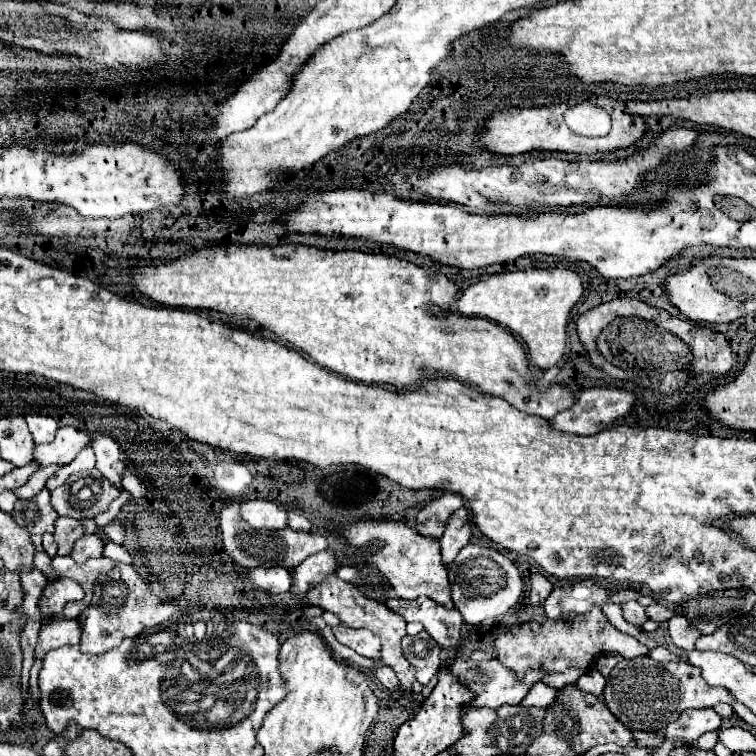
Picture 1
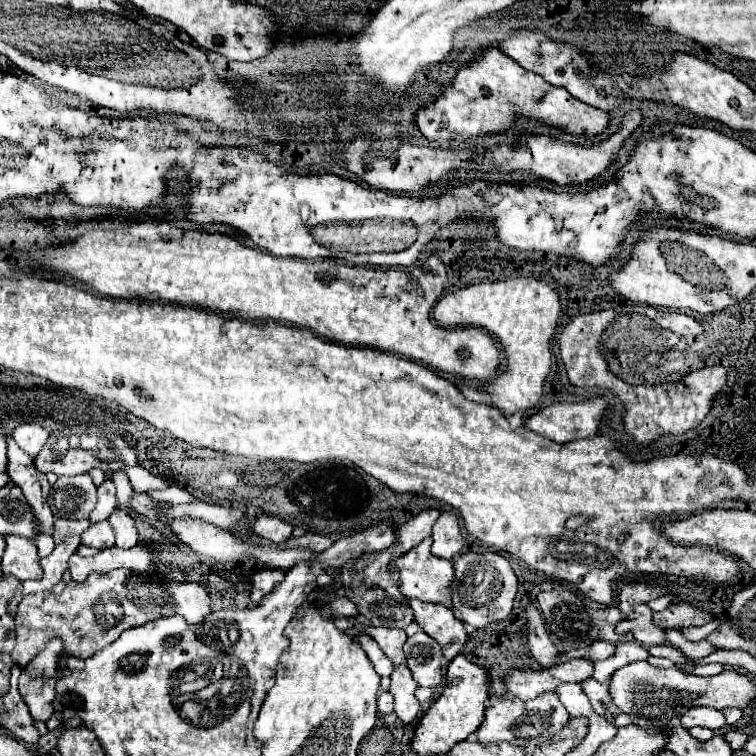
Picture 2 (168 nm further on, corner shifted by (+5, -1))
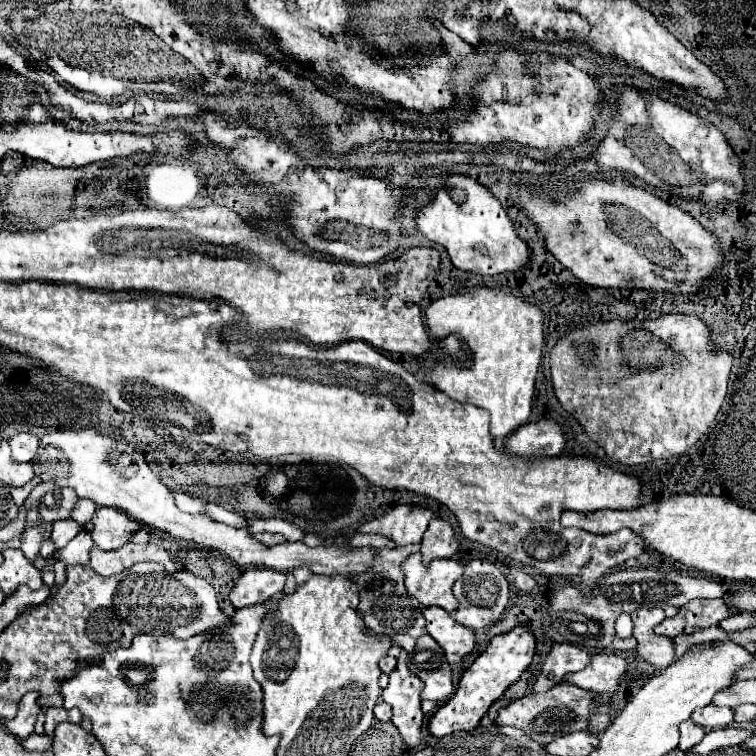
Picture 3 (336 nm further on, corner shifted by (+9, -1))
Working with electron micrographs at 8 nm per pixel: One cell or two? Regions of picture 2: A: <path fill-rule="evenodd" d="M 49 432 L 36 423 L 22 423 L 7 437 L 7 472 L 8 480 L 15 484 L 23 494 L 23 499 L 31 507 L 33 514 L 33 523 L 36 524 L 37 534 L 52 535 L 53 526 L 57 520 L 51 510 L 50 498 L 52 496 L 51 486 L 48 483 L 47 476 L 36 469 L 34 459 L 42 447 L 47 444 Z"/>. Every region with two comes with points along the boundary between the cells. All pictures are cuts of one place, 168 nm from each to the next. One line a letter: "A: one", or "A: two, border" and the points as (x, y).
A: two, border (10, 435), (21, 449), (34, 457)

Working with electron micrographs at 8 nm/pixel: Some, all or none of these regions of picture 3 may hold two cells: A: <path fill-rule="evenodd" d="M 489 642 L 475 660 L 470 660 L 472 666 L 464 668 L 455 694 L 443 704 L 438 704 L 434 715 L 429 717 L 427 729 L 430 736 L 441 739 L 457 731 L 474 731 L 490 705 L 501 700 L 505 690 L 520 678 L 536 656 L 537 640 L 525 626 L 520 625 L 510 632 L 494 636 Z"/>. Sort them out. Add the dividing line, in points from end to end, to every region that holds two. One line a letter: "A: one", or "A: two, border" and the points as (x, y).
A: one

